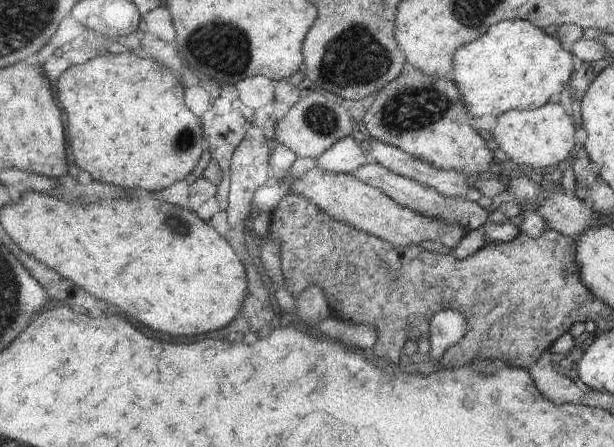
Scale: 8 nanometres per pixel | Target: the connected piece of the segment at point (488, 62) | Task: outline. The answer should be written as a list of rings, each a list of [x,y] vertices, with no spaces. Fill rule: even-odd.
[[[510,19],[490,28],[490,31],[482,39],[456,51],[455,69],[452,71],[452,81],[460,87],[462,99],[468,108],[468,115],[482,117],[492,115],[498,118],[510,110],[535,110],[546,105],[552,95],[562,93],[568,83],[568,77],[572,73],[572,61],[575,55],[564,51],[563,44],[554,36],[548,35],[544,28],[538,27],[532,21],[523,19]]]

